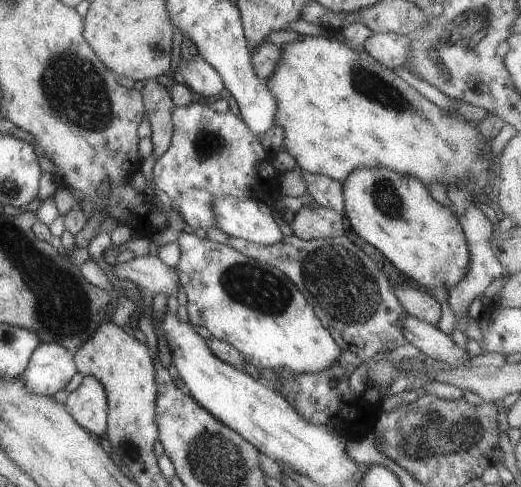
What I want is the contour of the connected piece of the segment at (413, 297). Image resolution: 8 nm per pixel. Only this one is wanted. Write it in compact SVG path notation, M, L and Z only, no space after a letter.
M394 284L391 286L391 290L397 296L397 300L401 302L406 313L437 327L443 311L436 296L423 293L410 284Z

